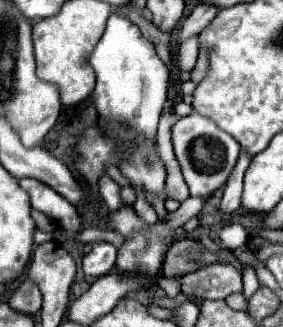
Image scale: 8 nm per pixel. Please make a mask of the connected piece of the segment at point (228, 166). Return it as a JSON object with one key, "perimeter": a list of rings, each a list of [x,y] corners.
{"perimeter":[[[191,113],[183,119],[179,119],[173,129],[173,147],[175,147],[175,157],[181,165],[185,183],[189,187],[189,193],[193,197],[209,197],[209,193],[215,193],[221,189],[237,163],[241,145],[223,129],[219,129],[209,117],[203,117],[199,113]]]}

